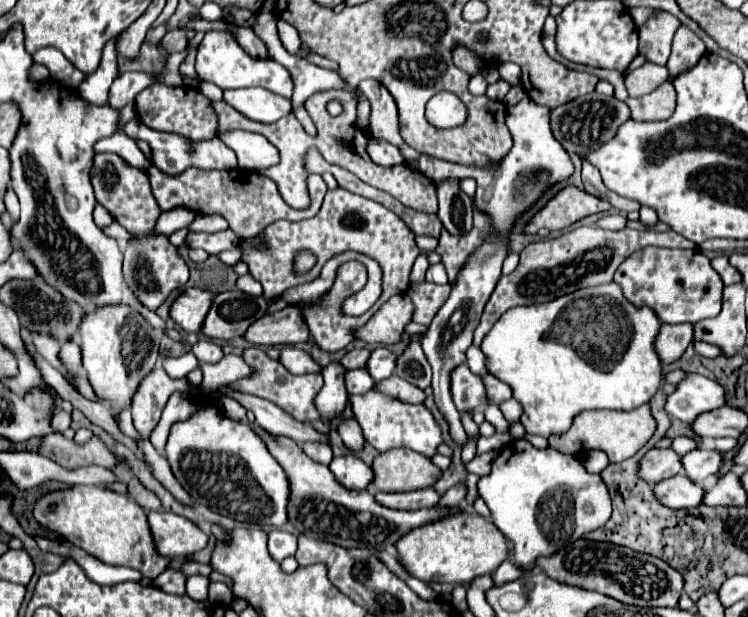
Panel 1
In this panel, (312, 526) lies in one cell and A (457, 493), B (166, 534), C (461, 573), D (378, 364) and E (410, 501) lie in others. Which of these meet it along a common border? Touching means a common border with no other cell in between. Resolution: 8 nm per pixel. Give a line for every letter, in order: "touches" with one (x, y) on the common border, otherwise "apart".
A: touches (448, 507)
B: apart
C: touches (428, 523)
D: apart
E: touches (399, 509)

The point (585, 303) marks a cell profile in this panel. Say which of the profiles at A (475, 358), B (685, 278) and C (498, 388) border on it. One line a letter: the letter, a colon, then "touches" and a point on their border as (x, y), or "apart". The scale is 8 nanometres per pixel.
A: touches (486, 359)
B: touches (635, 304)
C: touches (504, 382)

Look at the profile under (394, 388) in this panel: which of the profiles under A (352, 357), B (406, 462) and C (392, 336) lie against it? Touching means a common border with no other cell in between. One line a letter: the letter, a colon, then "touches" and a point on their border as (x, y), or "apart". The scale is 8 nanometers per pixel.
A: apart
B: apart
C: apart

